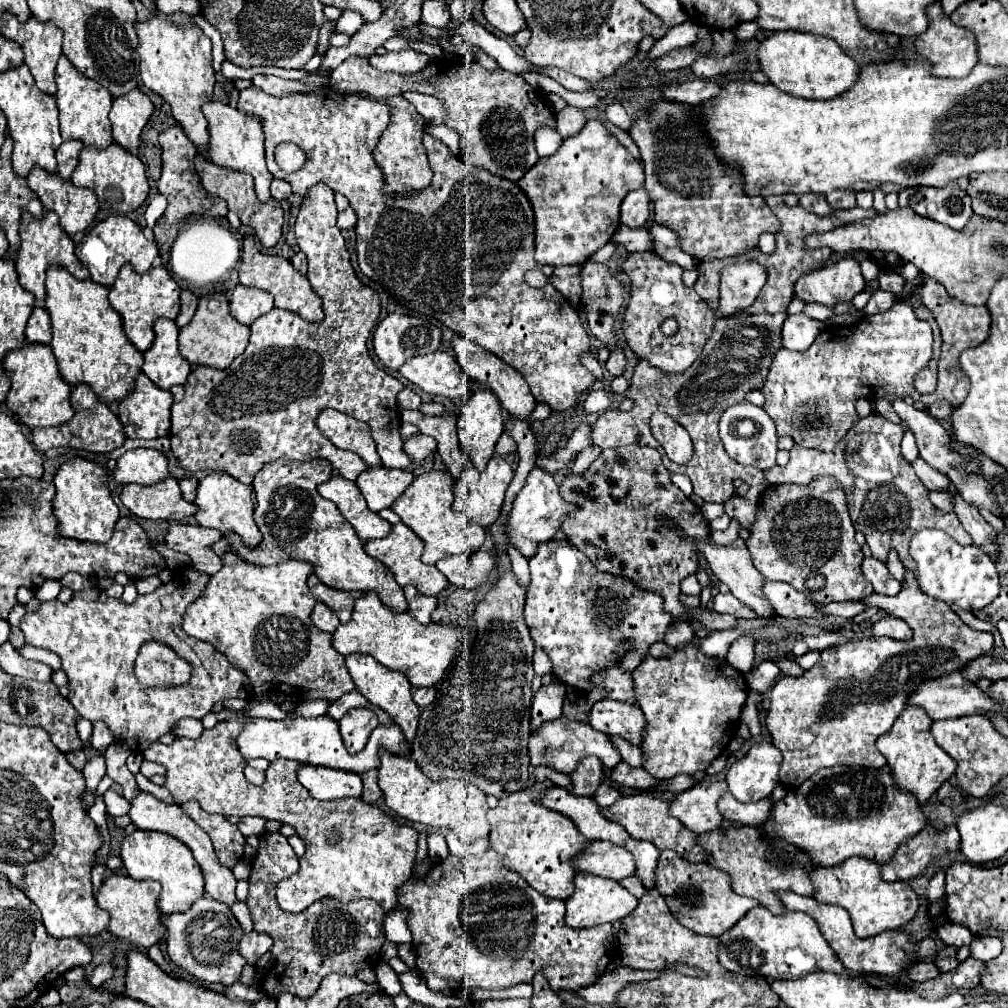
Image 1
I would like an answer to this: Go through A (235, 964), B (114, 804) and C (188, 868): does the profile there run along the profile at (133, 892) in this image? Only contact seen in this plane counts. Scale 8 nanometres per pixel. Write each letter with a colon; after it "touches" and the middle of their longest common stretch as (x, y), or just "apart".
A: touches (164, 927)
B: apart
C: touches (149, 879)

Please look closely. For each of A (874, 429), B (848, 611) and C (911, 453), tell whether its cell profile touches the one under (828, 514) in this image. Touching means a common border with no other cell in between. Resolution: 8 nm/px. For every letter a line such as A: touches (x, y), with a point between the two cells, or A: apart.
A: touches (840, 486)
B: touches (837, 601)
C: apart

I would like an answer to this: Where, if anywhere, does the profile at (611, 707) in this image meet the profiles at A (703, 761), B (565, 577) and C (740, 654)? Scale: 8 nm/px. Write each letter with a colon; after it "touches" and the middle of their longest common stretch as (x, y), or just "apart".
A: touches (645, 721)
B: touches (620, 701)
C: apart

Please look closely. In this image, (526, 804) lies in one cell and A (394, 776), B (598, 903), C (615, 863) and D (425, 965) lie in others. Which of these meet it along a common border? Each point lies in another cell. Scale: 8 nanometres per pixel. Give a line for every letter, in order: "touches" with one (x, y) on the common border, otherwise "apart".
A: touches (486, 816)
B: touches (574, 885)
C: touches (578, 856)
D: touches (523, 877)

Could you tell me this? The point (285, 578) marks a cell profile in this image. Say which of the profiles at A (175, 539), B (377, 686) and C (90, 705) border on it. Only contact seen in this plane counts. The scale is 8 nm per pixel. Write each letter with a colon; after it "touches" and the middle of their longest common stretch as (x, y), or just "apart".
A: touches (219, 568)
B: touches (349, 673)
C: touches (211, 643)

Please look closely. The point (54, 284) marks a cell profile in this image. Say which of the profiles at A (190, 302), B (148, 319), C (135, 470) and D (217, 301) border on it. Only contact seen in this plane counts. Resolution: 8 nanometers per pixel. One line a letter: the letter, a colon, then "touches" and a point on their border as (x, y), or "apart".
A: apart
B: touches (122, 322)
C: apart
D: apart

